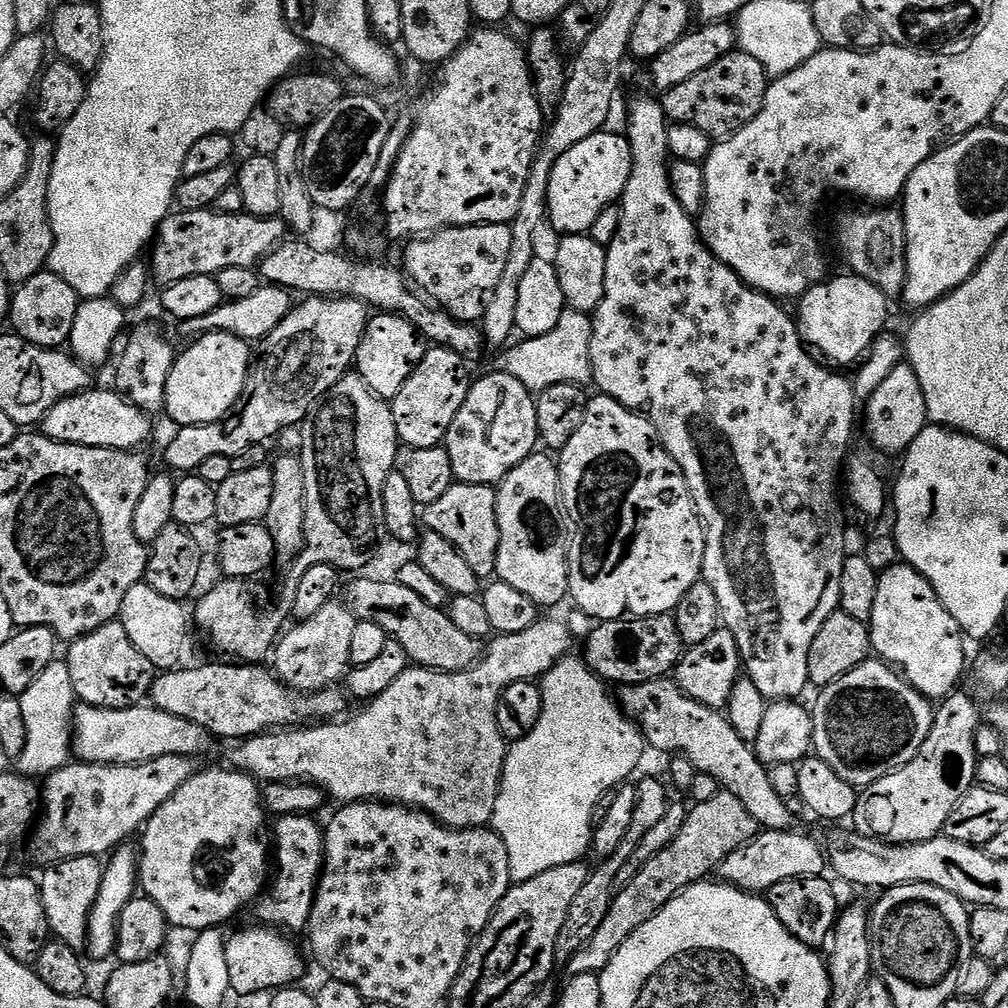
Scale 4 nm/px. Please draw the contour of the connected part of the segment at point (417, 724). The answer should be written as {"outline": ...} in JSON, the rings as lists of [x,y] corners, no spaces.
{"outline":[[[537,619],[536,623],[526,626],[526,630],[518,630],[518,634],[493,635],[487,641],[480,659],[472,667],[461,672],[435,672],[432,668],[408,667],[402,674],[398,674],[398,679],[390,687],[382,690],[382,694],[378,694],[374,699],[367,701],[361,707],[364,709],[357,716],[350,717],[351,715],[349,715],[347,718],[337,718],[331,722],[312,722],[307,726],[289,726],[283,730],[273,730],[239,741],[233,747],[236,749],[232,752],[231,767],[247,772],[249,776],[260,782],[289,781],[314,784],[331,799],[333,796],[334,799],[340,800],[336,802],[341,805],[361,802],[402,804],[406,808],[419,808],[420,811],[428,813],[439,824],[444,824],[448,828],[482,828],[491,825],[494,802],[498,798],[500,779],[504,773],[504,759],[508,757],[509,750],[509,745],[506,743],[504,735],[498,730],[498,722],[496,721],[496,704],[500,700],[500,695],[506,690],[506,686],[510,686],[514,682],[539,681],[559,660],[563,660],[569,655],[568,647],[572,643],[574,643],[573,637],[570,635],[567,623],[563,619]]]}

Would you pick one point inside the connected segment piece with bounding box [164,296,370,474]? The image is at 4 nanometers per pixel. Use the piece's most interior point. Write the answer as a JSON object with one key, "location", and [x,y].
{"location":[312,348]}

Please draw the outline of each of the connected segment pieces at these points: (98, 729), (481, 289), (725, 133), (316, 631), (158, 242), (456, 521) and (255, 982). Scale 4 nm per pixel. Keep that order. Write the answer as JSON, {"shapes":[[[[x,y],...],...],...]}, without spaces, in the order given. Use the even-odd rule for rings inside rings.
{"shapes":[[[[77,703],[72,713],[71,751],[77,761],[86,764],[141,764],[163,756],[190,756],[199,758],[214,744],[214,737],[194,722],[186,722],[174,714],[166,714],[151,706],[135,708],[95,708],[89,704]]],[[[478,224],[470,228],[442,228],[423,238],[413,239],[407,245],[409,248],[404,252],[402,268],[407,279],[429,301],[435,302],[454,319],[480,322],[483,321],[486,306],[490,306],[490,298],[494,298],[494,290],[498,290],[498,282],[506,270],[506,258],[510,258],[511,241],[512,230],[507,224]]],[[[733,50],[718,58],[714,66],[706,66],[706,70],[694,74],[694,78],[686,78],[686,82],[663,93],[664,112],[672,124],[698,126],[698,130],[710,137],[727,138],[760,113],[769,83],[768,72],[758,58]]],[[[334,598],[322,606],[314,618],[293,623],[293,628],[288,633],[285,631],[274,644],[276,675],[282,683],[298,692],[322,692],[333,687],[337,683],[335,680],[349,671],[350,641],[357,622],[347,604]]],[[[212,208],[173,211],[156,229],[150,244],[150,276],[160,286],[182,282],[182,278],[217,276],[230,266],[256,268],[264,256],[285,243],[284,221],[275,216],[249,216],[247,212],[226,214]]],[[[454,482],[438,502],[423,505],[422,524],[427,531],[442,534],[470,562],[470,570],[482,578],[496,576],[498,558],[498,510],[496,509],[496,488],[491,484],[461,484]]],[[[266,926],[255,927],[240,930],[227,937],[226,966],[230,975],[229,991],[233,995],[252,996],[258,992],[266,994],[297,985],[306,966],[297,948],[288,940],[290,938]]]]}

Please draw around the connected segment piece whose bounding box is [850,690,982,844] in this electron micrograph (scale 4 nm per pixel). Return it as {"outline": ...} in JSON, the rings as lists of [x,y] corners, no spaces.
{"outline":[[[957,690],[951,696],[939,701],[932,717],[930,734],[926,734],[926,742],[898,770],[878,778],[878,782],[869,784],[857,795],[856,809],[850,817],[850,824],[855,831],[866,838],[884,840],[887,844],[915,844],[917,840],[933,840],[943,833],[946,818],[950,818],[950,810],[958,806],[962,794],[969,792],[976,784],[976,747],[974,738],[982,723],[982,708],[976,705],[976,700],[968,692]]]}

